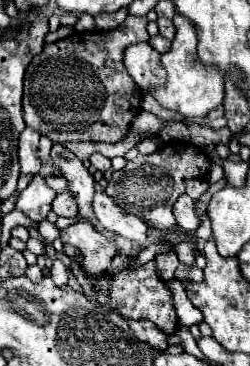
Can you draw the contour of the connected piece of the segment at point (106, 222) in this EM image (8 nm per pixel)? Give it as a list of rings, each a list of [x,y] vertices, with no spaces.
[[[104,192],[94,194],[94,214],[96,214],[98,222],[110,232],[116,232],[116,234],[140,244],[140,246],[148,240],[148,226],[140,218],[136,218],[134,214],[124,212]]]

